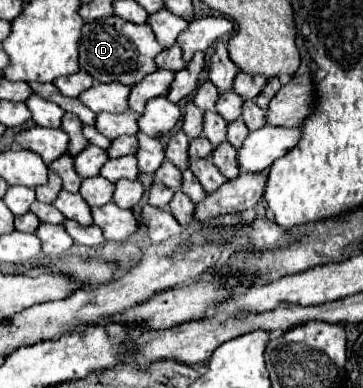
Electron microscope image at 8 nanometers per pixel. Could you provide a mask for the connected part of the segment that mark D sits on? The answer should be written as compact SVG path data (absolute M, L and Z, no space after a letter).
M108 16L106 20L86 22L80 38L80 68L88 72L96 82L120 82L120 84L136 84L148 72L156 70L154 56L162 52L162 46L152 36L148 24L132 24L124 22L116 16Z

